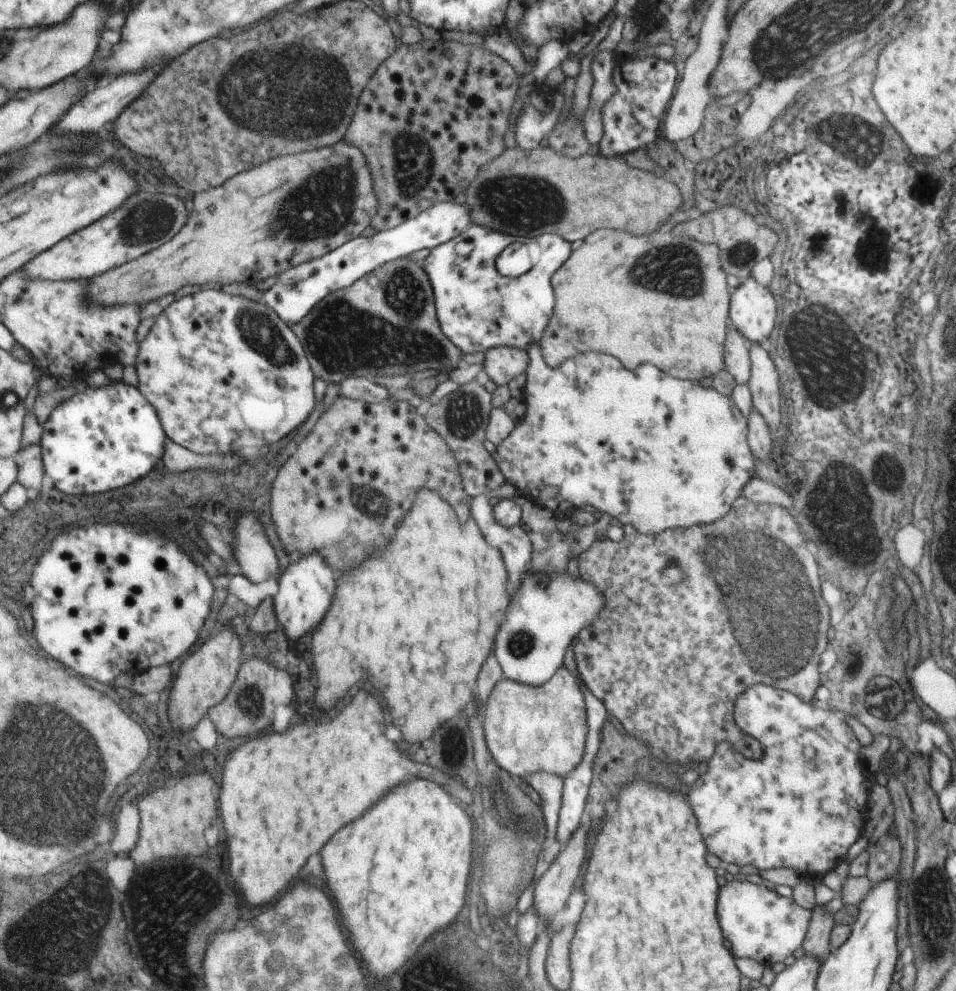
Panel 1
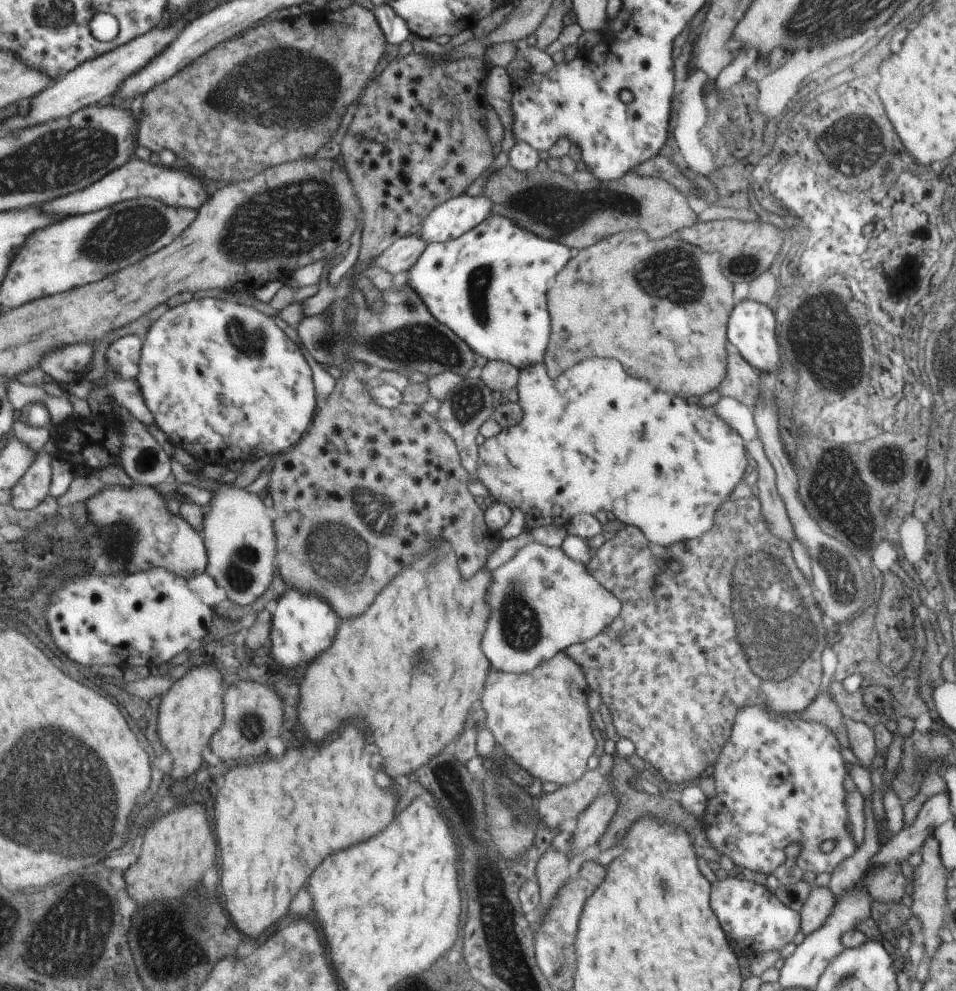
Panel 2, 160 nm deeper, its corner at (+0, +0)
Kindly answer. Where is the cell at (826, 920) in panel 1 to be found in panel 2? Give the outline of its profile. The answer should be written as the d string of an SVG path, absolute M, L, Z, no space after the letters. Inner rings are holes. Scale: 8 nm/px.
M815 885L811 888L799 912L801 914L801 930L804 934L808 935L824 924L835 905L835 899L829 886Z

